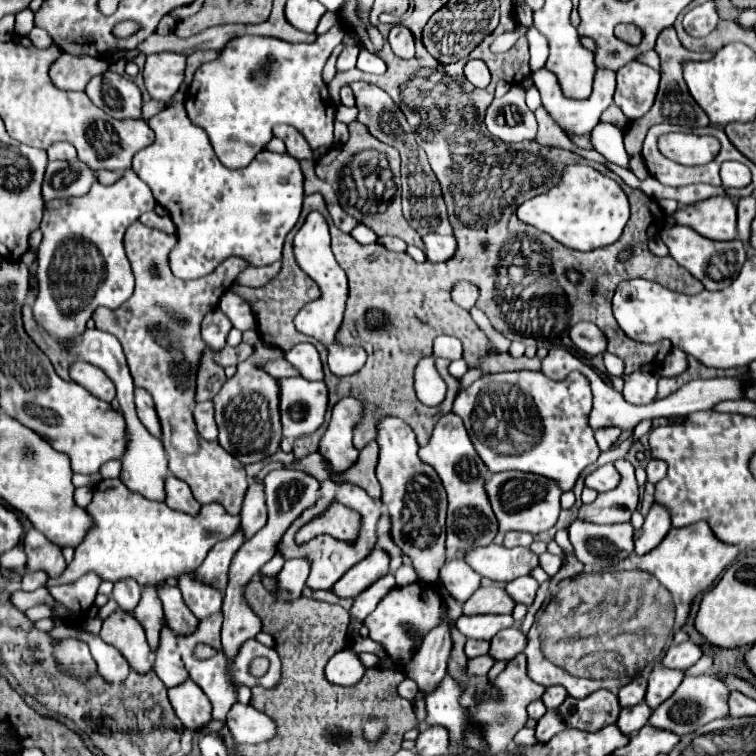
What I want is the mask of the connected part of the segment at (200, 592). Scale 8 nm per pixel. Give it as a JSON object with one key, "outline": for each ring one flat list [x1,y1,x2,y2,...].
{"outline":[[196,572,192,574,180,574,178,588,182,590,186,606,192,610,192,614,202,620,208,618,214,612,220,612,222,608,222,592,214,586,208,586,196,578]]}

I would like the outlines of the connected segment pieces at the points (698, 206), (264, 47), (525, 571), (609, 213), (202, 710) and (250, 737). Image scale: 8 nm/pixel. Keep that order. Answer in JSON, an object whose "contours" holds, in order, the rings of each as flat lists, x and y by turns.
{"contours":[[[714,196,686,206,674,214,678,224,694,228,710,240,736,238,736,206,728,196]],[[340,24,332,26,312,44,238,36,224,46,218,60,206,62,196,70,184,104,190,120,208,132,214,152,224,166,248,166,266,148,276,124,294,126,312,150,334,142,335,107,330,104,322,68,342,38,344,26]],[[484,546,466,552,466,562,480,576,496,582,510,582,520,576,528,576,538,566,538,556,530,548,504,548,504,546]],[[574,164,564,168,560,184,524,202,518,208,518,218,568,248,594,250,614,244,620,238,630,218,630,205,624,190,616,182,610,182,608,176,586,164]],[[192,680,170,688,168,698,176,716,184,722,184,726,188,726,188,730,196,732,212,720,212,704,208,702,208,696,202,692,202,688]],[[234,704,228,712,228,728,236,744,260,744,276,736,272,718,254,706]]]}

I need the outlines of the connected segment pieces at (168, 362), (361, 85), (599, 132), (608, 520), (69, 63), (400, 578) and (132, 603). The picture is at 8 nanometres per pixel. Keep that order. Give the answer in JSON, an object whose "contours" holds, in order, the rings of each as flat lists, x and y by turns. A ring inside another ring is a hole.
{"contours":[[[142,222,130,224,124,236,124,248,136,276,136,290,120,308,96,308,92,318,98,330,110,332,120,340,134,384,152,394,170,472,188,482,200,504,220,502,230,514,240,514,242,498,248,488,246,470,238,458,232,458,232,454,228,454,216,440,206,442,200,438,192,406,196,402,196,372,206,348,200,336,202,318,218,306,218,298,234,284,238,274,248,268,248,262,232,256,200,280,178,280,168,266,168,254,174,244,174,234,148,228],[152,268,156,268,156,276,152,274],[160,334,168,340,168,346,158,342,156,336]],[[363,81,351,83,350,88,358,108,356,120,364,124,374,138,388,144,392,142,392,138,396,138,396,134,404,134,406,116,398,106,396,106,396,114,390,114,394,106,390,96,382,88]],[[598,124,592,130,592,146,600,154,604,154,612,164,618,164,622,168,628,168,630,156,624,150,622,132,614,124]],[[616,460,616,470,620,472,620,484,610,490,598,494,592,504,580,508,580,518,594,524,618,524,630,522,632,512,639,503,639,487,636,484,635,468,628,460]],[[60,54,60,58,52,62,48,74,52,78,52,84,60,90,84,90,90,78,100,76,108,70,110,62,104,58]],[[402,564,402,566,394,572,394,576,396,576,396,586,408,586,408,584,412,584,412,582,418,580,414,568,412,568,412,566,406,566,406,564]],[[132,578,120,580,120,582,114,584,112,598,118,602,118,606,122,610,130,610,132,612,138,606,138,600,140,600,140,586]]]}

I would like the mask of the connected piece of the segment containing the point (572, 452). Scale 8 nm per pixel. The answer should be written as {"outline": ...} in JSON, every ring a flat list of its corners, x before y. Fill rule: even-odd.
{"outline":[[518,370,518,372,502,372,502,374,486,374,480,380,476,380,470,388,460,390,460,394,454,400,452,412,458,414,464,420,464,426,484,460,490,472,502,472,502,470,520,470,520,472,532,472,542,474,546,478,552,478,560,484,562,490,572,490,576,478,580,472,598,460,600,448,594,440,594,432,588,424,588,414,592,408,592,390,588,386,588,378,580,372,572,372,566,380,556,382,546,378,542,372,534,370],[488,396,492,410,486,410,482,404,482,398]]}

